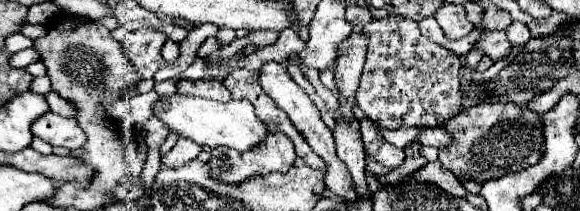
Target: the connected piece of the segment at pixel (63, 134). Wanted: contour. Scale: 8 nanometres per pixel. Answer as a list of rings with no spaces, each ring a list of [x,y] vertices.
[[[54,112],[42,114],[32,124],[32,134],[50,142],[52,146],[64,146],[70,150],[82,148],[86,144],[86,134],[74,118],[64,118]]]

